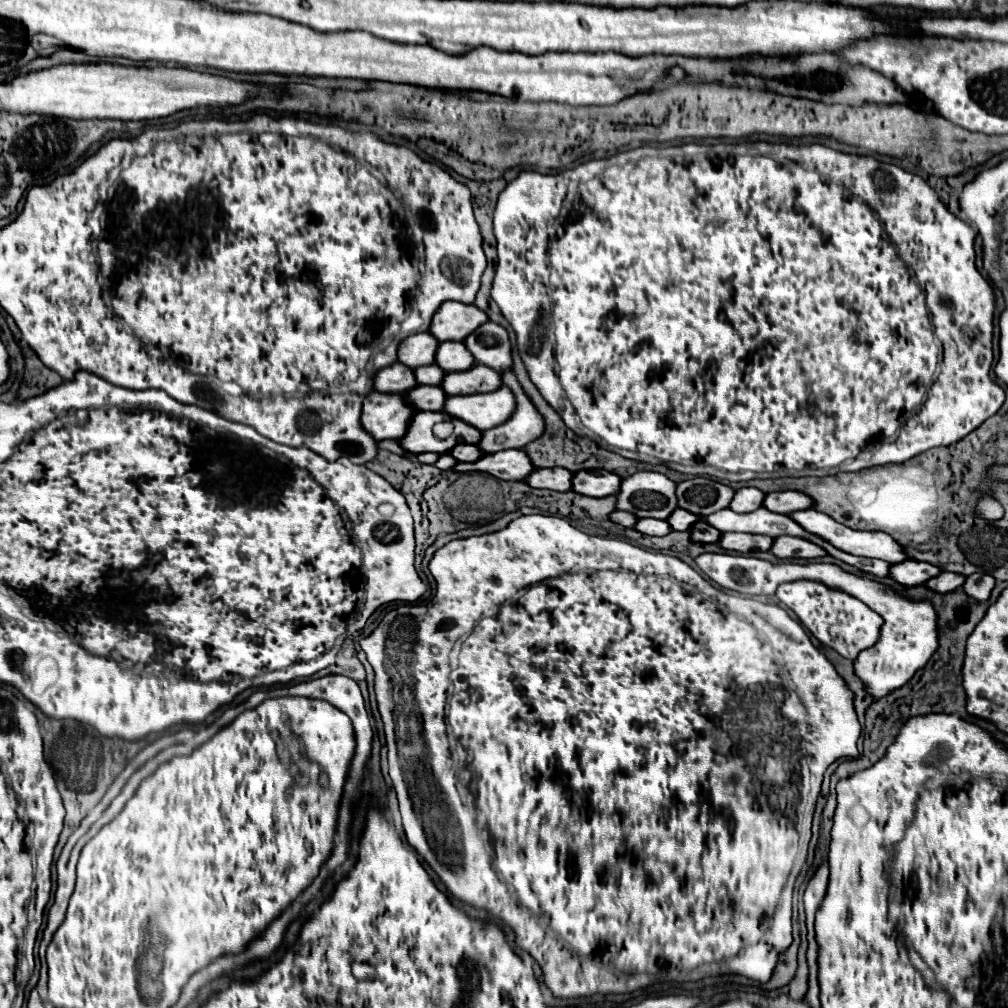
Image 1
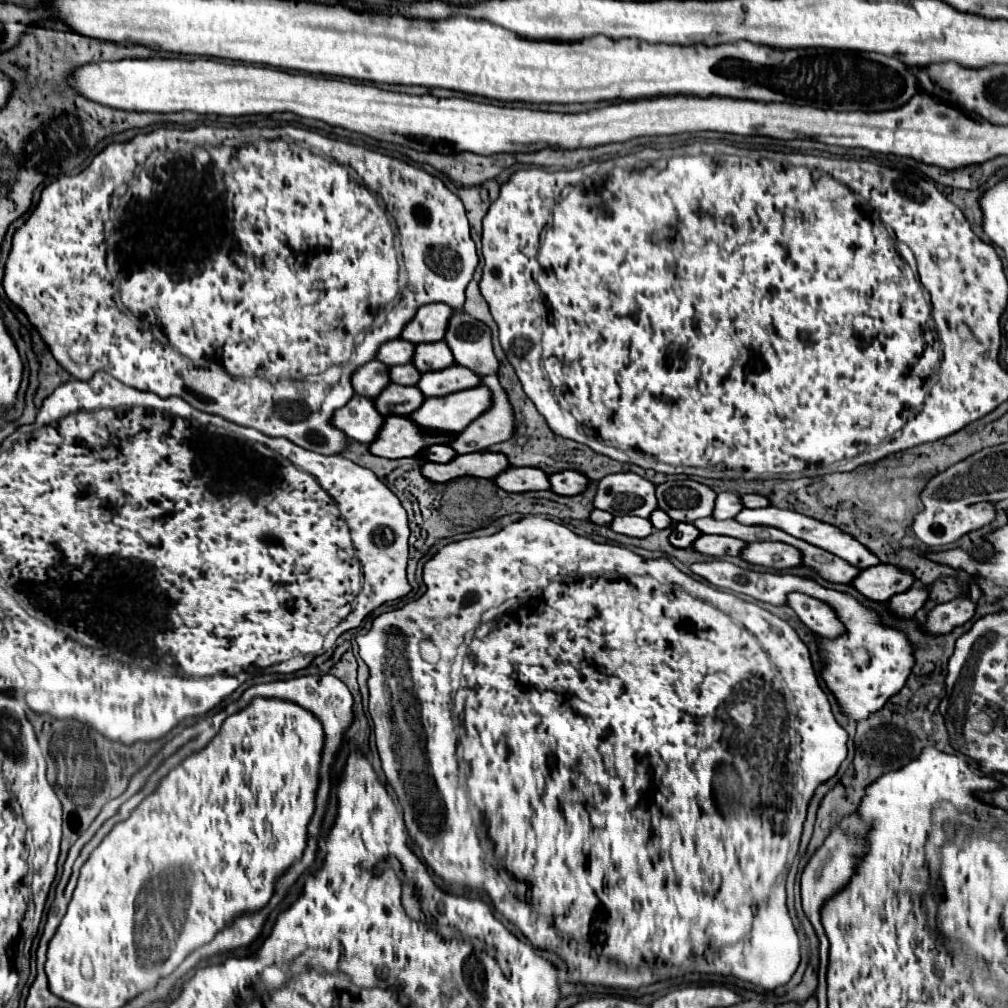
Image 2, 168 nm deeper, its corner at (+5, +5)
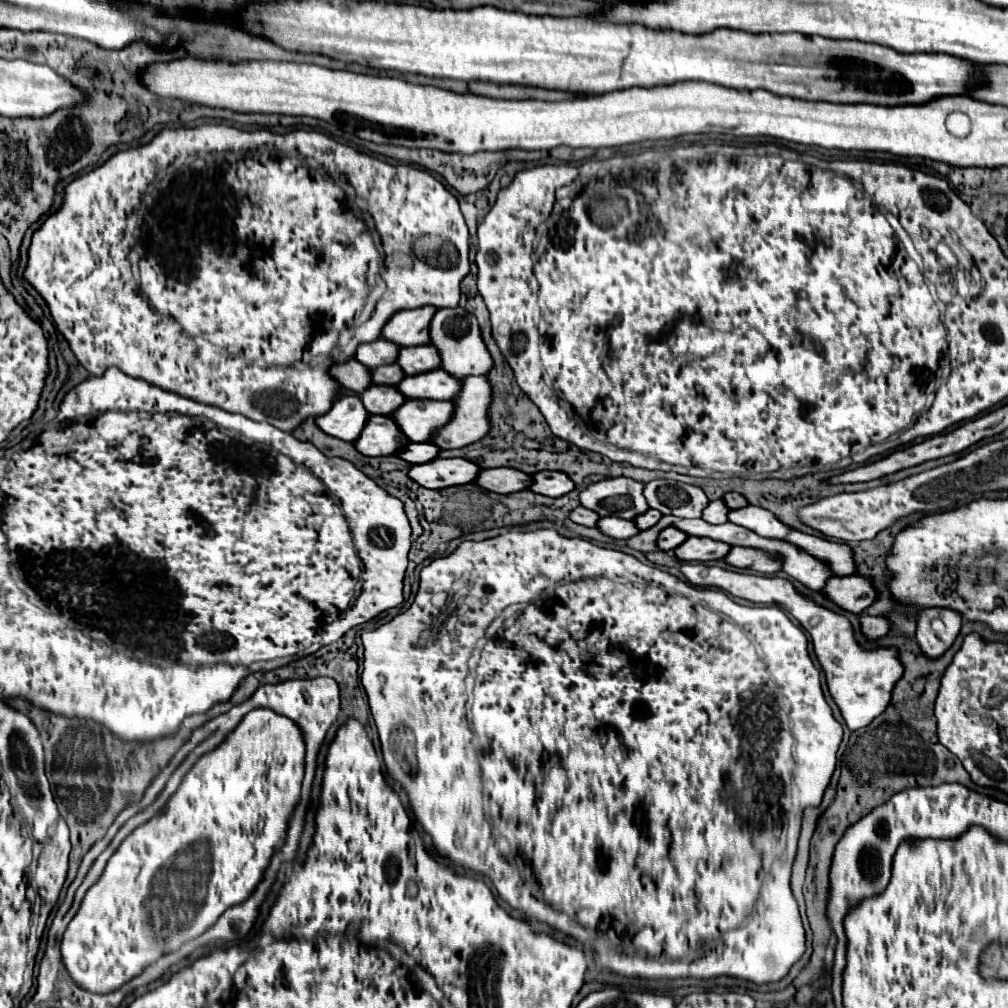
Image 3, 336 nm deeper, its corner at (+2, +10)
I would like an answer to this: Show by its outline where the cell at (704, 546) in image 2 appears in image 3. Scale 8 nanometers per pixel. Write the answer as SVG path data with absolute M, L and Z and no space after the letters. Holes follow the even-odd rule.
M686 538L676 550L674 556L684 562L712 562L722 560L728 554L730 546L714 542L710 538Z

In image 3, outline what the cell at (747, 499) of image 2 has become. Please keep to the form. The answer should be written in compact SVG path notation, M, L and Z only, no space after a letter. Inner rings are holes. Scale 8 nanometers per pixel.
M728 492L728 494L724 494L722 500L724 500L724 504L726 504L730 510L738 510L738 508L748 506L746 498L742 498L742 494L736 494L736 492Z

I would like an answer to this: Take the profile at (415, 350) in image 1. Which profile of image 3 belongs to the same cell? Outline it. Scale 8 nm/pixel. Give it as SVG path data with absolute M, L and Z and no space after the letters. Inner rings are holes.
M378 338L374 342L368 342L368 344L360 344L354 358L364 364L366 368L374 370L382 364L394 364L396 358L398 358L398 350L400 346L392 344L392 342L386 342L384 338Z

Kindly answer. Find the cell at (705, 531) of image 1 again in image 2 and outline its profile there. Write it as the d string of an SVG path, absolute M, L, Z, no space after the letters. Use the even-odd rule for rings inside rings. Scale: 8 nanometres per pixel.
M677 523L675 529L673 529L673 533L671 533L671 537L669 537L669 541L671 541L675 547L687 549L687 547L693 545L693 541L695 541L699 535L701 535L701 533L699 533L699 529L697 529L693 523Z

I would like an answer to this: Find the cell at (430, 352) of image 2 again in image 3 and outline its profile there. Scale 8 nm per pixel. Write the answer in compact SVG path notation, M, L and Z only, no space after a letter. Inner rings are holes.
M414 346L414 348L402 348L398 352L396 364L402 368L406 376L416 376L422 372L430 372L440 366L440 356L434 346Z

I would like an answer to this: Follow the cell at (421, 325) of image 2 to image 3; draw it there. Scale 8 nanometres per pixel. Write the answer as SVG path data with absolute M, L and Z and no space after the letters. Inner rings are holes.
M422 306L414 310L396 312L382 328L382 338L398 346L422 346L430 344L428 326L434 316L434 306Z

